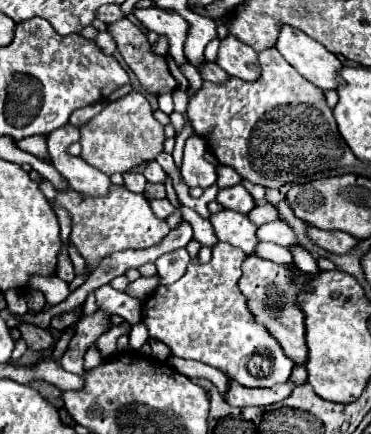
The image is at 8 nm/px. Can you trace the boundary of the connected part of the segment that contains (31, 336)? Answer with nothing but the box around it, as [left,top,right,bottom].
[18,322,54,350]

